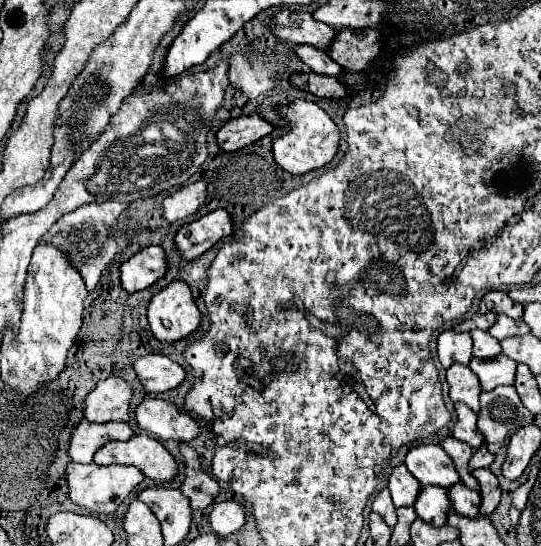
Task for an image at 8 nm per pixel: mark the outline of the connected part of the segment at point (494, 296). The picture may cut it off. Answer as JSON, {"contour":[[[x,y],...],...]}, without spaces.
{"contour":[[[490,291],[490,293],[486,293],[482,297],[482,301],[480,301],[480,313],[492,311],[492,305],[494,305],[494,311],[498,315],[504,313],[504,315],[508,315],[512,319],[522,319],[522,305],[512,301],[508,297],[508,293],[504,293],[504,291]]]}

